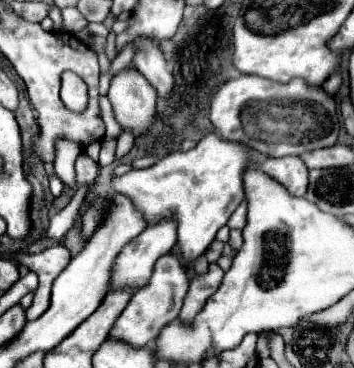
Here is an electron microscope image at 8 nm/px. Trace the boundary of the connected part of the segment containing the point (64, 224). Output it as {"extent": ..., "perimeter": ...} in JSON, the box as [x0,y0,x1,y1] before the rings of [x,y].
{"extent":[48,186,88,240],"perimeter":[[[88,186],[78,188],[78,192],[72,196],[72,202],[70,202],[64,210],[60,210],[58,214],[54,214],[54,216],[50,218],[48,238],[52,238],[52,240],[60,240],[60,238],[72,228],[74,218],[76,218],[76,214],[78,214],[80,206],[84,204],[84,196],[86,196],[86,192],[88,192]]]}

